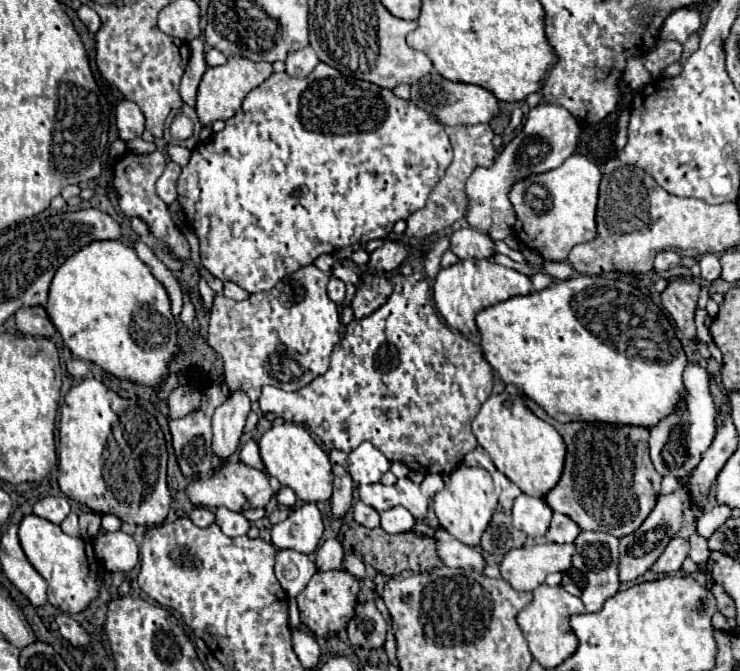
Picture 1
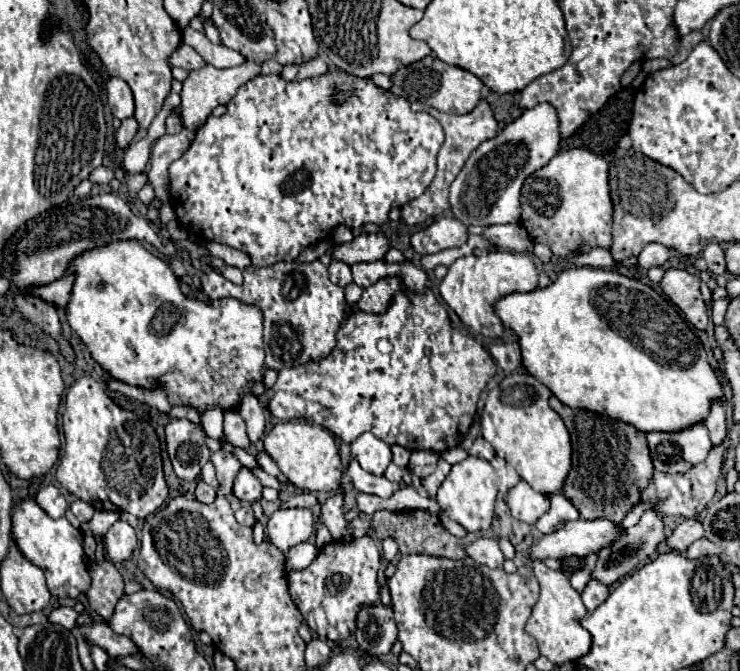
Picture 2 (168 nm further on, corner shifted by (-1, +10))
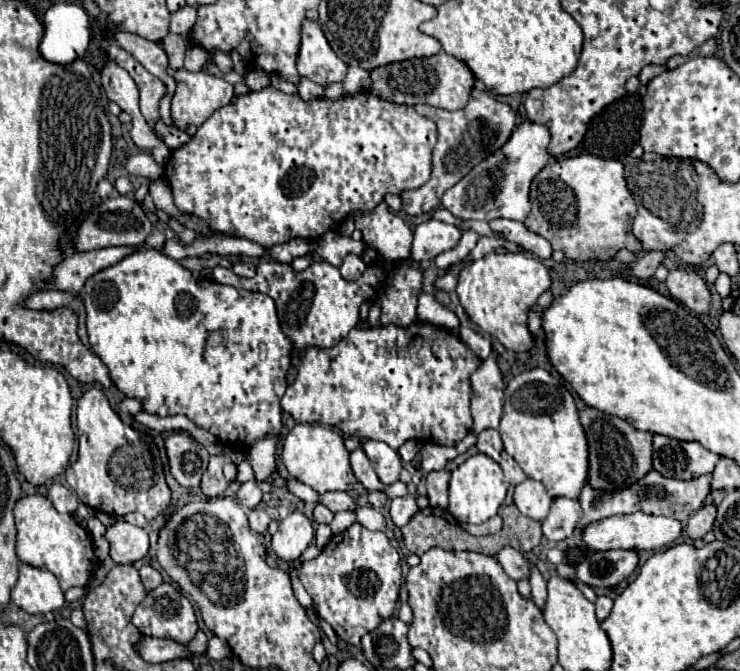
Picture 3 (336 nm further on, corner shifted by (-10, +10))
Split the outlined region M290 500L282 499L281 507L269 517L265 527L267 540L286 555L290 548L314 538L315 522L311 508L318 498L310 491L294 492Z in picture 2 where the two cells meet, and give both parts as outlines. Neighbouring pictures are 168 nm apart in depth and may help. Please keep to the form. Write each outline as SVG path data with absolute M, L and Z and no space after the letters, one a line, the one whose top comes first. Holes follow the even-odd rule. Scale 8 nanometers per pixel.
M296 491L294 493L296 493L296 496L292 496L290 500L286 500L286 502L285 499L281 500L281 508L300 507L311 509L318 502L318 498L316 498L314 494L311 494L310 491L303 491L303 492Z
M281 508L269 517L267 540L286 555L290 548L314 538L315 522L309 508Z

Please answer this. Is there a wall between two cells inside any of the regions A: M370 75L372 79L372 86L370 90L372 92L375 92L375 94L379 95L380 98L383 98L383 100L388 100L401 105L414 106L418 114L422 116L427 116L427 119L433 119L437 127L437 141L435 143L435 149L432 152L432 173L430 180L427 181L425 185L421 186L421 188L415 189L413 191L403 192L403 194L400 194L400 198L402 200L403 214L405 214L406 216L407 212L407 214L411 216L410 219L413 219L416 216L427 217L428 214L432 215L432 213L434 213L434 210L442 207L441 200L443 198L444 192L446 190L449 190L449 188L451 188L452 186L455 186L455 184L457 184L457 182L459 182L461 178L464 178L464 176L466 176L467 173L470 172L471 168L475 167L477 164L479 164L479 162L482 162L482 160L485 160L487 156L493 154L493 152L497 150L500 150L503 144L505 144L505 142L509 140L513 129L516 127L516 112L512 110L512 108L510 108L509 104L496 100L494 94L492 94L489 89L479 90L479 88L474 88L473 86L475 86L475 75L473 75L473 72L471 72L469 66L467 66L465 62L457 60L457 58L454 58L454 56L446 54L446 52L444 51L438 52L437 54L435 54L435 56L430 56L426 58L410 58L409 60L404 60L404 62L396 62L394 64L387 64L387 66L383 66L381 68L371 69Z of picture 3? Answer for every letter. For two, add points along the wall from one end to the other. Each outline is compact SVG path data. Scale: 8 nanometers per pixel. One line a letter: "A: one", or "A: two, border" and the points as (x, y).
A: two, border (474, 88), (467, 102), (459, 109), (447, 110), (428, 103), (418, 103), (414, 107)

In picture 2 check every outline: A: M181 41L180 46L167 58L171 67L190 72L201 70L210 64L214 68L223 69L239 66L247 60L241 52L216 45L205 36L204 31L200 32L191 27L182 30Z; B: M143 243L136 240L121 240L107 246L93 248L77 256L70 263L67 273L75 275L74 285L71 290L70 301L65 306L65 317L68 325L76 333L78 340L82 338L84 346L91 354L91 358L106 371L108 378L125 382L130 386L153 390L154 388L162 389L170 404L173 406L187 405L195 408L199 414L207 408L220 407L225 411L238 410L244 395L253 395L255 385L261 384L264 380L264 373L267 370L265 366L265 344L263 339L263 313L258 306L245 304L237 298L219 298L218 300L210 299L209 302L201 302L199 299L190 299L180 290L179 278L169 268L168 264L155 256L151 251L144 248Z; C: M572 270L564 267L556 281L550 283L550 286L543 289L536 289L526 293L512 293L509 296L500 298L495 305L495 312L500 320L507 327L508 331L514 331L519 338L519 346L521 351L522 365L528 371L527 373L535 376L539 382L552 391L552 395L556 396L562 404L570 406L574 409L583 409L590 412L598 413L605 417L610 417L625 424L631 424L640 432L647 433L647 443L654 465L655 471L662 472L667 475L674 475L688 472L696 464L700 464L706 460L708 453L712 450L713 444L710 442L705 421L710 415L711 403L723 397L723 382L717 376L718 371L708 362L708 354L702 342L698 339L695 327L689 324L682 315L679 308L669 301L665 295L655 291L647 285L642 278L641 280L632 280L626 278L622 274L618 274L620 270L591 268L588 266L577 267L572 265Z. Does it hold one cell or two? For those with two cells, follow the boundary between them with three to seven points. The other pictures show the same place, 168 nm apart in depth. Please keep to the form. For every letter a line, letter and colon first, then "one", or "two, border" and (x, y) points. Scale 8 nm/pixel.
A: two, border (182, 42), (187, 43), (207, 63)
B: one
C: two, border (704, 423), (698, 422), (679, 431), (646, 432)

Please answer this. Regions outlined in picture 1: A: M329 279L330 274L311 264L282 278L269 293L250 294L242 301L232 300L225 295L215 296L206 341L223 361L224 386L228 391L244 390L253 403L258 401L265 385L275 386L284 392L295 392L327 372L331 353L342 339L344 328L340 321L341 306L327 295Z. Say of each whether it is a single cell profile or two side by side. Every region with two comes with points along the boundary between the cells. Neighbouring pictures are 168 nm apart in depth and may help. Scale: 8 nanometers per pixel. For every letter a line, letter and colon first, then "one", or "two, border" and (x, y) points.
A: one

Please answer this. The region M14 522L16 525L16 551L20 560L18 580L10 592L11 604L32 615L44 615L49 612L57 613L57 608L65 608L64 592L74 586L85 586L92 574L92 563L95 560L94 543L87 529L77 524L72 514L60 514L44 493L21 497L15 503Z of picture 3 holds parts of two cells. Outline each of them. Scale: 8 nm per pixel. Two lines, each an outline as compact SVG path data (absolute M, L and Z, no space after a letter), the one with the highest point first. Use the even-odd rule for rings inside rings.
M38 492L38 494L35 495L21 497L21 499L15 503L14 522L17 533L16 551L20 563L46 568L46 570L55 574L63 593L74 586L84 587L87 584L87 580L89 580L90 574L92 574L91 565L95 560L93 550L96 541L92 539L87 529L81 528L81 526L77 524L76 518L74 518L72 514L60 514L60 512L55 510L52 502L46 498L46 495Z
M20 563L18 580L10 592L11 604L32 615L57 613L57 608L65 608L63 590L55 574L46 570Z

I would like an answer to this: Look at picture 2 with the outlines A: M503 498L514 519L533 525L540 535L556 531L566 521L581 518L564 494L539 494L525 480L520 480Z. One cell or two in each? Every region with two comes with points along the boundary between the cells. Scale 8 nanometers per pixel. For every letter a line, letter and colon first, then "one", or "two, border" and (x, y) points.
A: two, border (549, 495), (549, 508), (532, 524)

